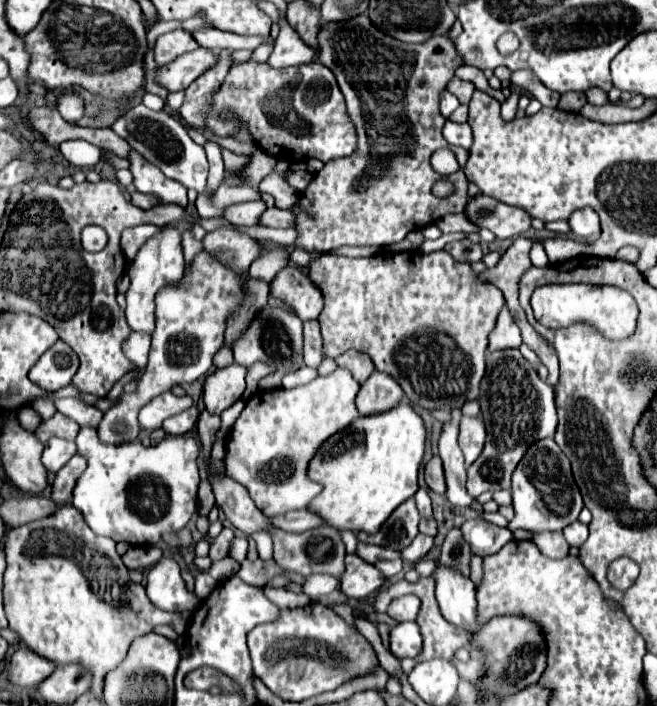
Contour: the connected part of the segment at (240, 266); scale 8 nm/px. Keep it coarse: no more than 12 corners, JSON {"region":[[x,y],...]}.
{"region":[[224,226],[202,238],[204,250],[246,272],[264,244]]}

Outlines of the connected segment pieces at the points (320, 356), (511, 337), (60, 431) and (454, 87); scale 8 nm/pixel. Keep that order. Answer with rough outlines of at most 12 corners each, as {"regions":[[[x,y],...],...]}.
{"regions":[[[318,320],[304,322],[304,362],[318,368],[324,360]],[[502,308],[488,350],[520,348],[520,328]],[[56,412],[36,430],[42,442],[54,436],[74,440],[80,426]],[[452,78],[446,90],[468,104],[476,88],[472,82]]]}

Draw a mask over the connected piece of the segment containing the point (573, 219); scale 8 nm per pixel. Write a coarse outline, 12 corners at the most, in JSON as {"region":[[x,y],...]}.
{"region":[[592,208],[574,210],[570,228],[578,238],[600,234]]}

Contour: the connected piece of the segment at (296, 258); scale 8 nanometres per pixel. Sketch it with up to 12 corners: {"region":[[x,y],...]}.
{"region":[[304,248],[292,254],[292,264],[308,266],[314,258],[322,256],[320,252],[310,254]]}

